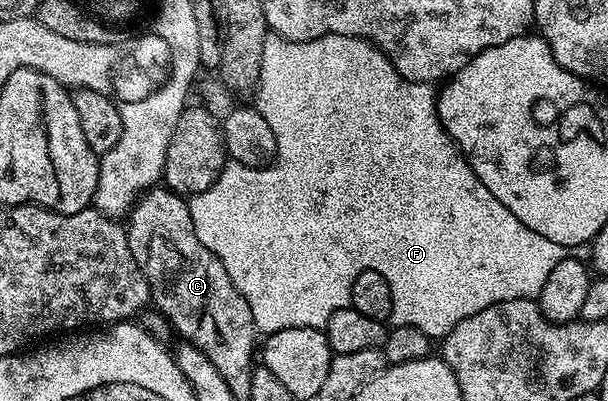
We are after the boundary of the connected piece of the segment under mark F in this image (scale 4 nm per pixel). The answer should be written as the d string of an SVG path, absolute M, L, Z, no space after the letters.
M267 33L264 40L264 60L260 60L260 76L256 95L256 109L268 120L272 128L272 136L276 136L277 156L265 169L245 166L239 162L227 164L220 172L218 179L206 190L193 195L189 199L190 215L196 236L204 248L211 250L224 264L232 284L244 296L248 308L252 312L254 329L259 335L275 334L284 328L324 328L332 316L332 312L340 312L350 305L352 284L356 276L365 270L375 270L388 280L392 288L392 312L389 321L394 326L418 326L432 340L446 337L456 324L476 316L484 308L492 304L500 304L517 298L534 298L542 290L544 280L552 273L552 268L567 257L567 247L556 244L556 240L548 240L548 236L540 236L540 232L532 232L472 172L470 162L462 155L458 145L448 136L442 127L438 115L438 99L433 85L424 82L410 82L396 73L390 59L372 42L364 38L353 38L343 34L320 36L311 42L289 42L279 34Z

